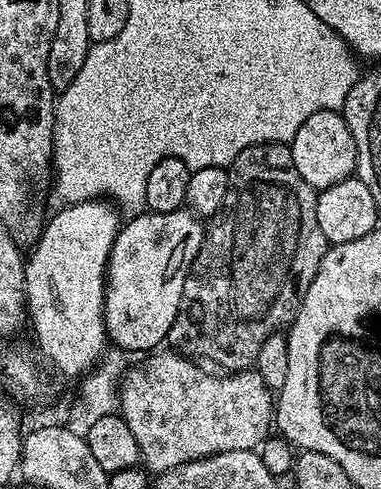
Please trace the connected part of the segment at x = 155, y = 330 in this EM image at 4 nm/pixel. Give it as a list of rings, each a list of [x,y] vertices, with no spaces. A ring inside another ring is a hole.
[[[183,207],[176,211],[168,211],[167,213],[151,213],[149,211],[143,211],[137,215],[129,218],[130,222],[123,224],[119,228],[116,239],[112,243],[112,251],[110,252],[110,258],[106,264],[106,298],[104,299],[104,319],[106,320],[106,336],[111,342],[114,341],[122,349],[127,349],[130,353],[142,353],[138,355],[146,355],[151,351],[159,348],[158,344],[163,344],[166,341],[168,331],[172,327],[172,323],[176,319],[178,314],[178,308],[180,307],[180,299],[182,298],[182,292],[184,291],[184,279],[188,275],[188,271],[192,267],[192,263],[196,259],[196,251],[200,251],[202,246],[202,238],[204,236],[204,225],[199,218],[195,217],[189,209]]]

